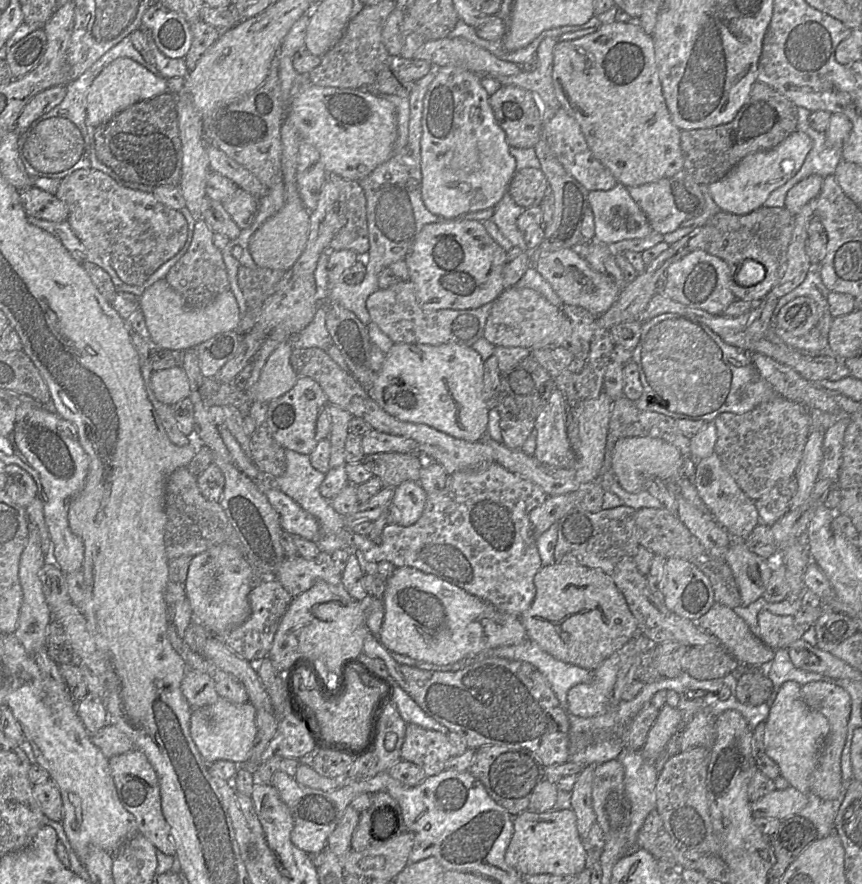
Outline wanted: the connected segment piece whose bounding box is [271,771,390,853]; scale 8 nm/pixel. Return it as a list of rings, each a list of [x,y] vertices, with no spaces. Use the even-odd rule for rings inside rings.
[[[276,771],[272,776],[271,784],[292,815],[294,824],[291,832],[292,843],[307,853],[317,853],[326,849],[328,837],[336,828],[351,801],[361,793],[374,794],[378,791],[385,791],[389,778],[387,771],[379,772],[367,779],[352,780],[345,785],[340,785],[335,790],[322,791],[300,785],[294,776]]]

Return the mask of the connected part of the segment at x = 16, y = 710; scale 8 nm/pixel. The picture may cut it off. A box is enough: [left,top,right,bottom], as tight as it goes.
[3,634,138,859]

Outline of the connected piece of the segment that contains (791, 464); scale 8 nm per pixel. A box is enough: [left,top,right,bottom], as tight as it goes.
[712,395,811,501]

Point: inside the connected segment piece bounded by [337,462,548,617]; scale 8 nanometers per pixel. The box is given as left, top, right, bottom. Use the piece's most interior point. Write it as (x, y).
(475, 533)

